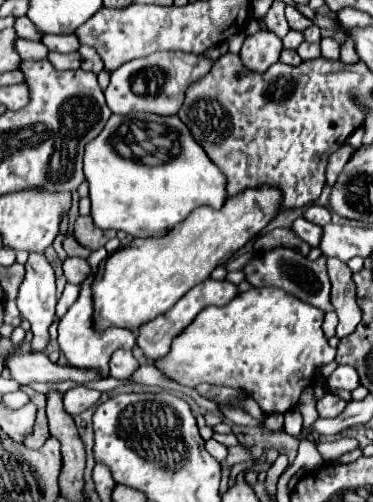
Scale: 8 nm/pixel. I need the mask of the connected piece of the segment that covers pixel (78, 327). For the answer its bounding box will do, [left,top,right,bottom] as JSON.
[58,248,136,376]

